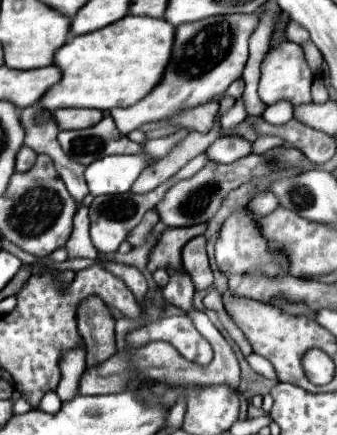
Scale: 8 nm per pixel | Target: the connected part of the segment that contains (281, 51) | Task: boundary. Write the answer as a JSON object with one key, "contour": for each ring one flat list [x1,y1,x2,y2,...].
{"contour":[[285,40,279,48,271,49,261,63,260,72,259,97,265,105,273,105,281,99,291,101,293,105,311,103,313,73,305,61,305,53,300,45]]}

